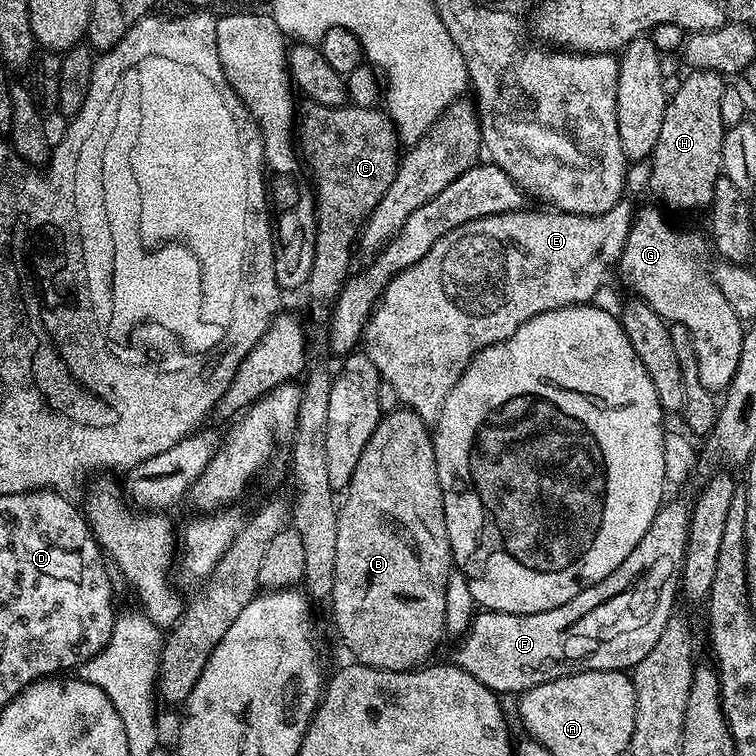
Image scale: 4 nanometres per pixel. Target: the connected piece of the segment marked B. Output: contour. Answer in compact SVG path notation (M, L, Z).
M400 406L396 411L381 415L378 426L374 430L374 434L370 434L370 442L366 442L366 450L362 450L362 458L358 458L358 466L354 466L354 474L350 478L346 489L348 497L344 500L344 505L339 505L339 516L337 518L337 549L335 551L334 572L332 580L332 591L330 593L330 601L332 600L332 620L336 623L336 628L340 631L340 636L344 639L344 644L353 652L355 659L359 663L370 666L371 668L381 668L382 670L390 670L391 672L410 672L429 663L432 651L440 644L440 639L445 639L444 623L446 622L446 582L448 576L454 570L454 561L452 559L452 547L450 546L450 538L446 534L446 514L444 513L444 499L442 498L442 490L438 482L438 474L436 473L436 459L434 458L434 446L430 435L429 425L412 409Z

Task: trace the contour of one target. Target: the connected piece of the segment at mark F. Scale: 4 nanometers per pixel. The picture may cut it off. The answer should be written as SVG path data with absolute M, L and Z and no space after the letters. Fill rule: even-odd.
M661 510L656 513L654 522L650 522L650 530L646 530L646 534L642 534L642 542L638 542L638 546L634 546L634 550L630 550L630 558L626 558L626 562L622 562L622 566L618 566L618 570L614 570L606 578L602 578L602 582L598 582L594 586L590 586L586 590L582 590L582 594L574 594L574 598L570 598L570 602L562 602L562 606L554 606L554 610L546 610L538 614L506 614L505 612L490 612L487 610L477 611L472 617L472 627L468 629L463 637L464 645L460 648L460 653L454 656L455 663L459 664L462 670L466 670L470 674L474 674L474 678L478 678L478 682L482 682L491 692L497 694L505 694L504 692L516 692L515 694L523 694L530 691L534 686L542 686L546 682L554 682L558 678L566 678L573 676L579 672L623 672L635 668L638 662L642 662L642 658L646 658L646 654L650 654L650 650L654 650L654 642L658 642L658 637L662 634L662 630L666 626L666 622L674 615L672 608L676 604L676 596L678 600L678 577L681 575L684 567L684 551L688 545L688 516L682 514L679 516L676 512L667 512ZM620 574L626 580L636 580L636 582L652 582L652 592L654 592L654 602L658 600L658 604L652 604L652 628L638 628L632 630L632 634L628 636L628 640L620 640L618 636L618 644L608 644L608 646L598 646L592 652L588 652L588 646L562 646L566 642L564 630L578 620L582 614L586 614L590 608L594 608L598 602L602 602L604 598L616 594L622 588L622 580ZM620 650L626 652L626 656L620 656Z

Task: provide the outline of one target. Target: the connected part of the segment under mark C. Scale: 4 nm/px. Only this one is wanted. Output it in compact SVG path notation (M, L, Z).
M304 102L304 105L299 105L298 108L298 148L302 153L303 163L306 168L312 171L311 187L314 189L314 199L316 201L316 241L314 242L314 262L310 266L310 274L308 275L308 283L306 291L308 296L317 304L318 307L324 310L331 309L336 302L336 297L340 295L344 288L345 280L349 279L350 271L348 267L352 264L352 247L355 249L358 244L358 237L368 221L368 215L374 210L374 206L378 206L378 202L382 202L382 194L386 194L386 190L390 190L390 182L394 182L394 174L396 167L400 165L402 159L402 144L398 139L398 133L395 124L392 123L392 117L387 111L381 110L379 107L361 108L355 106L345 106L343 108L331 108L330 106L322 106L321 104L313 104Z

